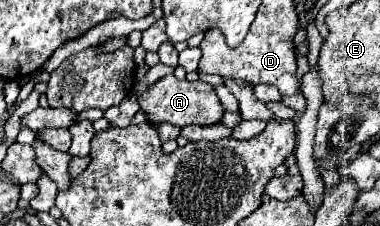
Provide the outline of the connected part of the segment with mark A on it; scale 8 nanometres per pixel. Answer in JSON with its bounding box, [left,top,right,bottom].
[138,75,224,127]

